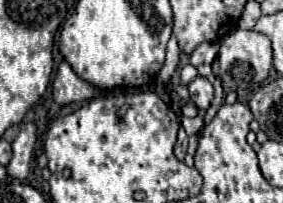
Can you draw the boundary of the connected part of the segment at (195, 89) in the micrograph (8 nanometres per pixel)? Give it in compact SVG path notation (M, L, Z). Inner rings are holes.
M198 76L196 80L192 80L188 84L188 90L190 90L190 100L198 108L202 108L202 110L208 110L210 108L212 100L214 100L214 88L212 88L212 84L206 78Z

